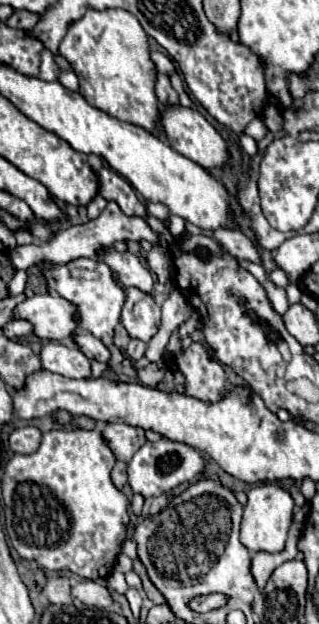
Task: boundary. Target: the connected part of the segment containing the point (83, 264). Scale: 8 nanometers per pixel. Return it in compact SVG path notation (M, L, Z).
M77 258L69 264L51 264L41 270L43 280L51 290L55 290L61 298L69 300L75 306L75 320L81 330L91 332L95 338L103 340L111 352L110 364L120 366L122 364L122 352L113 342L114 329L119 322L119 314L125 302L125 292L121 286L111 278L111 268L103 260L93 258Z

